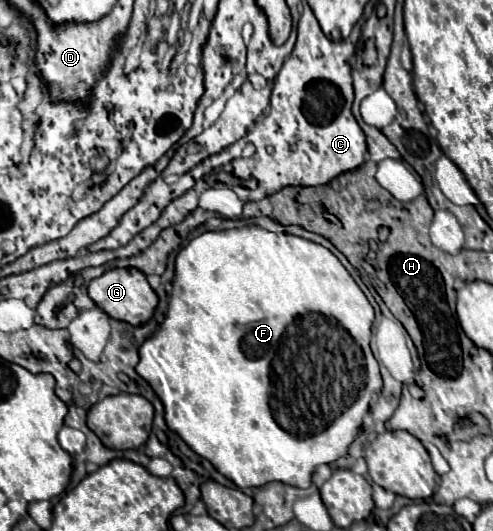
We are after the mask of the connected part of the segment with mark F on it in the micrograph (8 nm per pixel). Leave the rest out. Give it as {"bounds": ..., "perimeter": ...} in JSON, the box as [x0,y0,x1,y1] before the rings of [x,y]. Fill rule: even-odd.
{"bounds":[136,226,382,490],"perimeter":[[[260,226],[204,232],[190,240],[176,256],[168,316],[162,322],[160,330],[140,346],[140,362],[136,364],[136,372],[152,386],[152,390],[162,400],[168,428],[176,432],[198,456],[210,460],[214,468],[230,478],[238,488],[244,490],[258,484],[268,484],[272,480],[308,488],[312,484],[312,472],[318,464],[330,464],[348,452],[348,446],[358,436],[362,418],[368,412],[370,398],[382,390],[378,362],[370,352],[372,320],[374,310],[368,304],[364,292],[358,288],[340,260],[324,246],[284,232],[274,234]]]}

